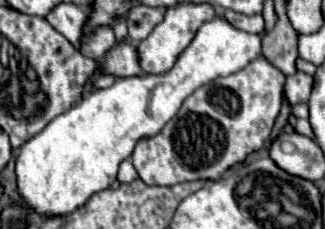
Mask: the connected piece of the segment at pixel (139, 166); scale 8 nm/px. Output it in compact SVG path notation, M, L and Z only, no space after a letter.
M266 58L250 62L246 68L216 78L190 94L180 112L158 132L158 136L138 142L132 164L140 180L148 186L174 186L192 180L220 180L232 166L264 148L276 118L282 110L284 74Z

